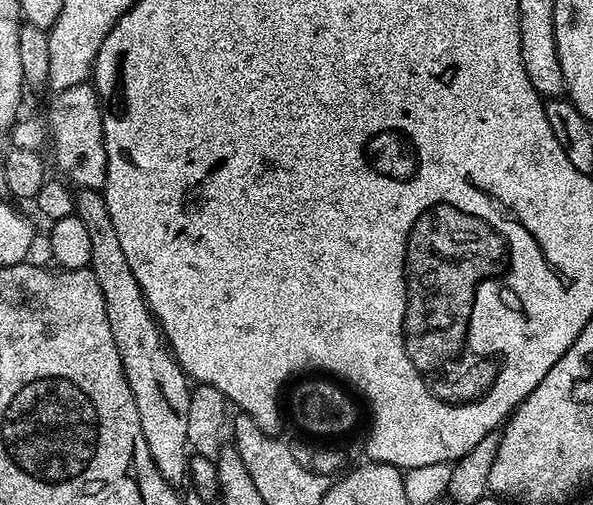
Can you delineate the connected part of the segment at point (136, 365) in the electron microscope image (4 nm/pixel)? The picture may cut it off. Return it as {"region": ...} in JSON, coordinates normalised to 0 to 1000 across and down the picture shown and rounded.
{"region":[[[135,374],[126,384],[126,394],[126,428],[138,434],[145,459],[152,465],[152,531],[159,552],[165,552],[165,568],[172,568],[172,584],[179,600],[179,632],[185,640],[185,655],[192,663],[199,703],[206,711],[212,758],[226,782],[226,806],[233,806],[233,838],[239,838],[239,869],[246,869],[246,885],[253,885],[253,909],[260,909],[260,925],[266,925],[266,941],[273,941],[273,949],[280,949],[285,960],[304,964],[309,952],[312,958],[314,931],[320,911],[320,891],[314,869],[314,830],[324,788],[320,749],[280,689],[270,648],[251,618],[233,560],[219,537],[219,525],[212,521],[212,505],[206,505],[206,481],[199,481],[199,461],[192,457],[192,442],[185,442],[185,418],[179,418],[174,380],[167,374]]]}

